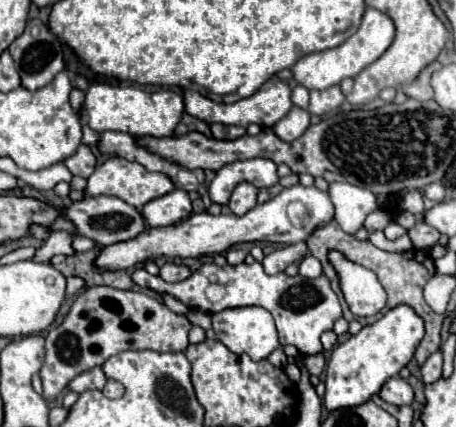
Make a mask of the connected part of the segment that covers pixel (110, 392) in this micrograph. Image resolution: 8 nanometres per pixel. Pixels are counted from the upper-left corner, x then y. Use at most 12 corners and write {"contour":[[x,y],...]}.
{"contour":[[108,380],[104,396],[120,398],[124,394],[124,384],[118,380]]}

